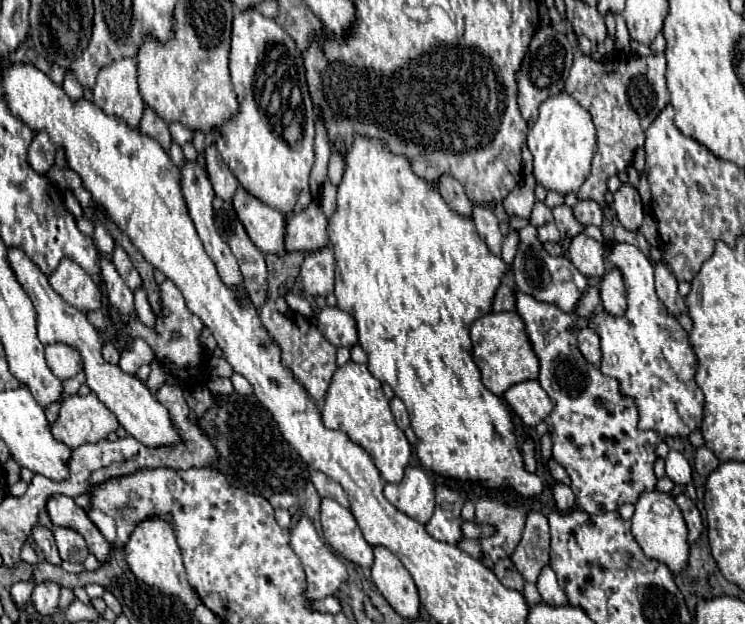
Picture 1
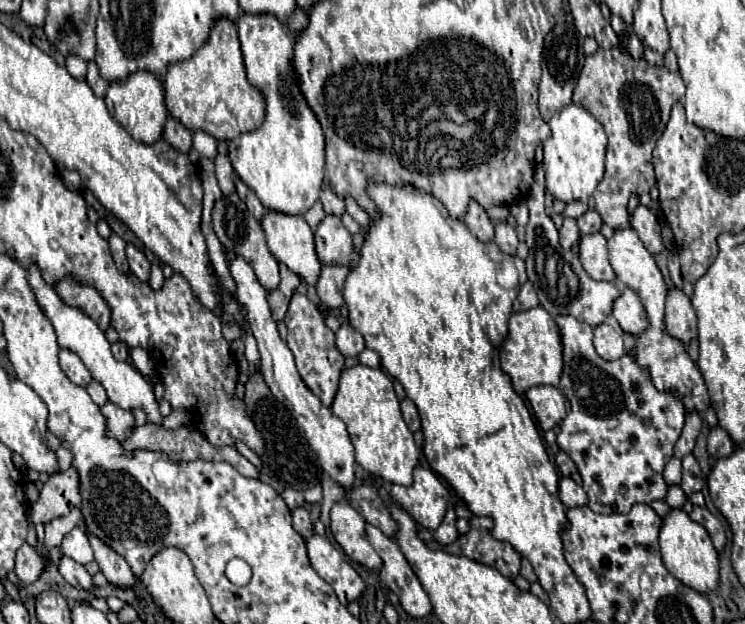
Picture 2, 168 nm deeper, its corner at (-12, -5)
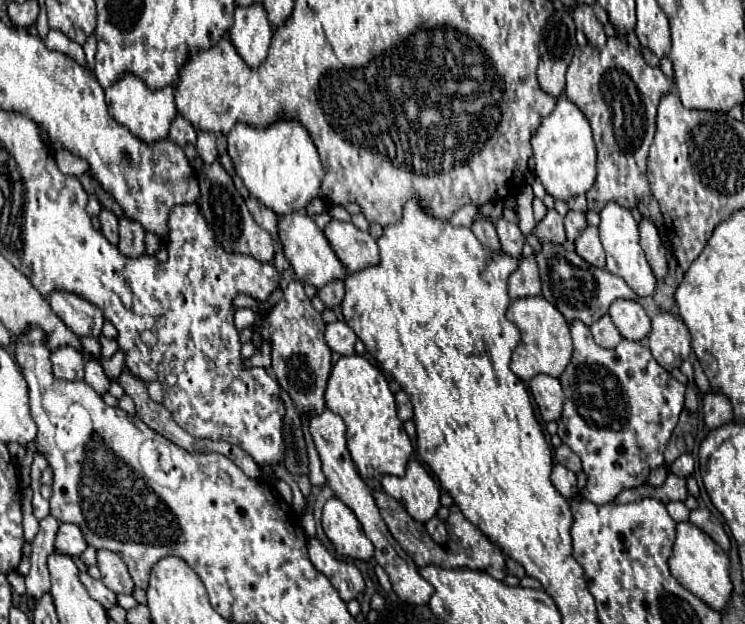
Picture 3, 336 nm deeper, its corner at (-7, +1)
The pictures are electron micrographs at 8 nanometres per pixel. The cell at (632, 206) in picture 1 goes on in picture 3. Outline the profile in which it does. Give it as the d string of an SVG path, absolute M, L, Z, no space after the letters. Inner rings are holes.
M643 218L639 224L639 232L641 232L641 248L647 256L647 262L651 264L655 278L663 280L667 276L667 254L659 240L657 228L653 226L653 222L649 218Z

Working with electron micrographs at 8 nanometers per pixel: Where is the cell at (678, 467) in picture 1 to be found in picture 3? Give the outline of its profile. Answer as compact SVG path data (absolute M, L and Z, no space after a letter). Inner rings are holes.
M685 453L683 456L679 456L673 464L671 464L671 472L677 474L677 476L691 476L694 472L694 459L691 454Z

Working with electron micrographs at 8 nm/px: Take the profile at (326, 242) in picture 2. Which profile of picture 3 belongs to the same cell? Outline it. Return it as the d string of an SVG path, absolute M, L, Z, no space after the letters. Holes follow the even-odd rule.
M339 220L329 222L329 226L323 232L329 244L333 246L335 254L339 256L339 260L351 274L367 266L379 264L379 246L369 232L359 230L351 222L339 222Z

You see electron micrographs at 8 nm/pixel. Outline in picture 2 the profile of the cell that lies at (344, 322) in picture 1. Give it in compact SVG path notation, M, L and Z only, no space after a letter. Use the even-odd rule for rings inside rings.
M342 324L340 330L336 332L336 348L344 354L344 356L358 356L366 346L364 346L364 338L360 332L356 332L350 324Z

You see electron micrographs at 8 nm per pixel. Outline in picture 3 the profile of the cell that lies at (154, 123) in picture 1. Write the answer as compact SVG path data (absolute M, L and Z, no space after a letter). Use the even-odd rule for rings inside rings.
M177 116L171 124L171 130L169 130L169 138L179 144L179 146L185 146L187 142L195 142L197 140L197 130L183 118L183 116Z

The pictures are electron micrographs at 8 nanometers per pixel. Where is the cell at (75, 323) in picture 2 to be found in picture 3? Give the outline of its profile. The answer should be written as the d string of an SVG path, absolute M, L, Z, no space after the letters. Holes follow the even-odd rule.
M81 338L81 342L83 342L85 354L91 354L93 358L101 358L101 346L97 338Z

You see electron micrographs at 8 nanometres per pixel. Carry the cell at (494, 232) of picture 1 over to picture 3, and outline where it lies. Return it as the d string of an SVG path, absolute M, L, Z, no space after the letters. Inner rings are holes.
M499 218L495 226L497 226L497 234L499 234L499 240L501 240L503 252L519 258L519 254L523 250L523 244L525 244L525 236L521 234L519 226L515 222L505 220L505 218Z

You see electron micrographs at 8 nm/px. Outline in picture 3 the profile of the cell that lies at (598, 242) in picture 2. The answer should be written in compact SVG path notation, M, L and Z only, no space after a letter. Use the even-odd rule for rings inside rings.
M587 226L583 230L583 234L575 240L575 250L589 264L593 264L597 268L605 268L605 252L603 252L603 246L601 246L597 228Z

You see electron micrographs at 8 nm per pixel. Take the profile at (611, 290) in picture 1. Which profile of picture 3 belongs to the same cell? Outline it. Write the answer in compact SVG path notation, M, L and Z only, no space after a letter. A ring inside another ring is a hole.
M615 300L609 308L609 316L619 334L627 340L641 342L651 332L651 320L645 314L643 306L635 300Z

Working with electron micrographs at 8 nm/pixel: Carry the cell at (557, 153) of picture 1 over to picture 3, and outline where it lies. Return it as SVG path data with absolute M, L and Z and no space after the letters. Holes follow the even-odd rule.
M563 94L557 98L555 110L541 120L539 128L531 136L533 156L537 160L537 178L541 180L547 194L555 200L569 200L573 196L585 194L595 182L595 144L591 136L591 126L583 112L567 100Z

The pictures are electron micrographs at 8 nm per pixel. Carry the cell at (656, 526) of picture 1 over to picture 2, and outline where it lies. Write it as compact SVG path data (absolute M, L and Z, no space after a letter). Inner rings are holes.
M670 508L670 512L662 518L660 526L660 552L664 566L686 586L696 592L708 594L718 584L718 554L710 542L708 532L698 522L692 522L690 516L682 508Z

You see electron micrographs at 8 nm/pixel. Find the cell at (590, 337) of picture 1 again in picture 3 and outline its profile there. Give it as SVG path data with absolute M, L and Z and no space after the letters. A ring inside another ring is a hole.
M603 316L601 320L597 320L593 326L591 326L591 334L595 338L595 342L601 346L601 348L615 348L623 338L619 334L619 330L615 328L611 316Z

